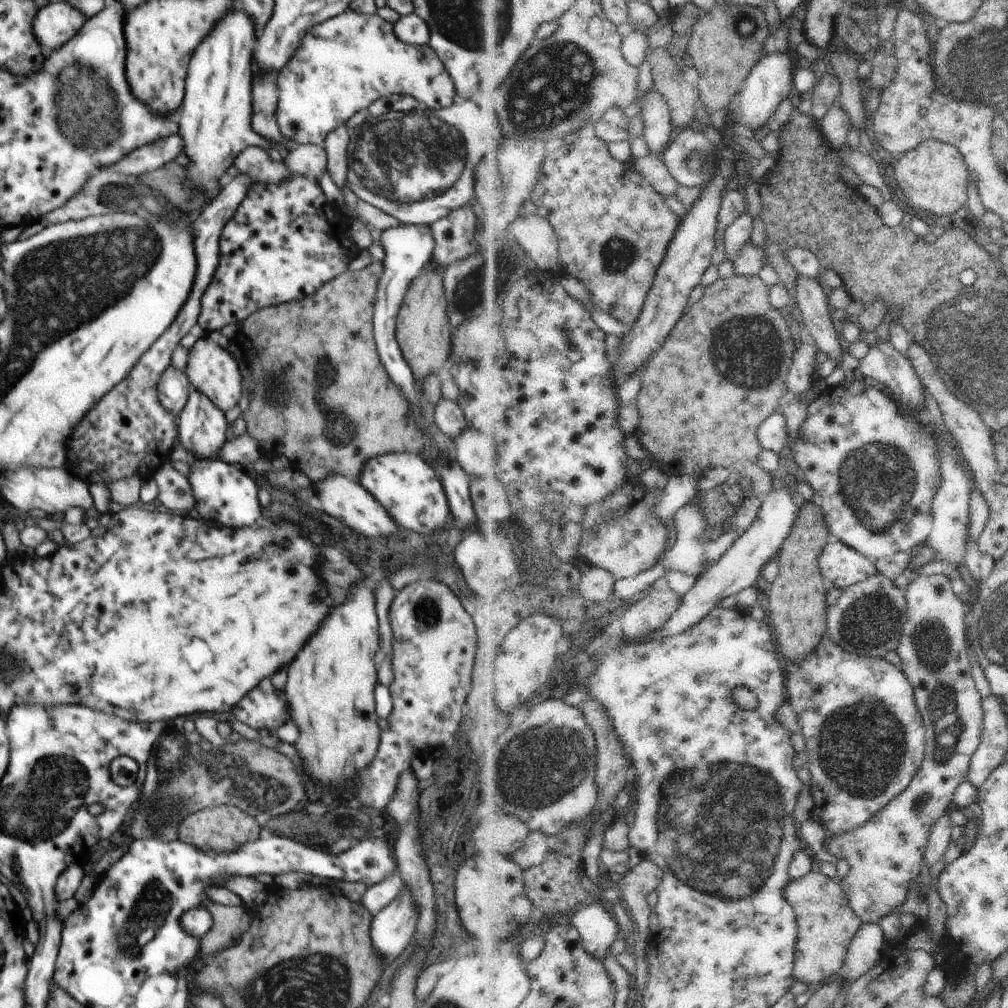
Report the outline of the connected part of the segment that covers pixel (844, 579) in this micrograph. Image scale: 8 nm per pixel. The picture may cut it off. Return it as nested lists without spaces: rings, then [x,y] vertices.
[[[842,540],[827,546],[820,564],[829,586],[843,591],[876,576],[879,572],[870,557]]]

